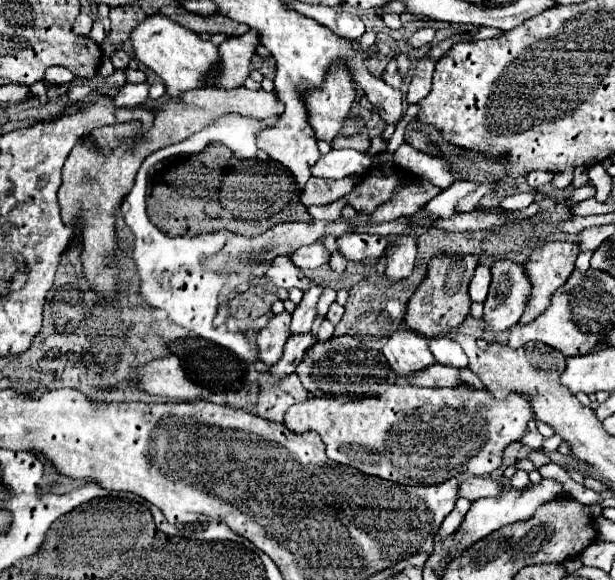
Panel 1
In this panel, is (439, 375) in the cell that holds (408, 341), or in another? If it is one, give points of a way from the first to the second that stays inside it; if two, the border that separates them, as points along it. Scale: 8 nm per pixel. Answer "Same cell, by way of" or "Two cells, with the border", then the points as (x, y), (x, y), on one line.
Two cells, with the border (407, 381), (409, 376), (412, 376), (415, 372), (420, 372), (438, 363)

